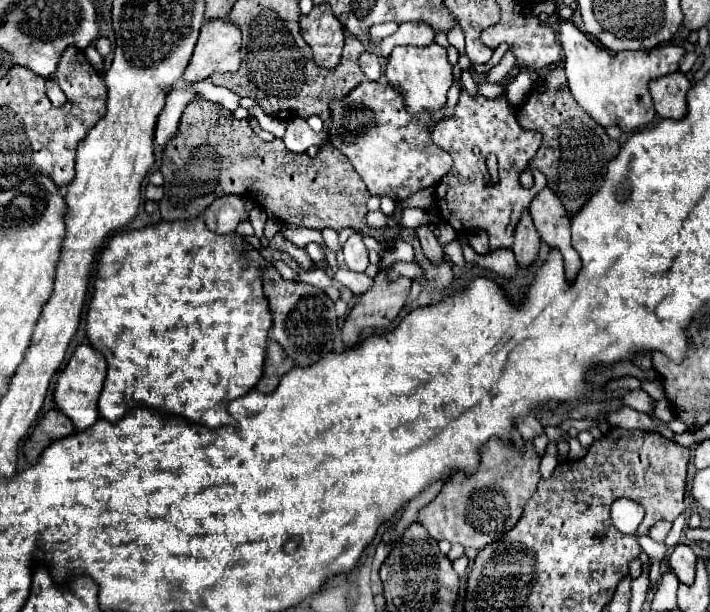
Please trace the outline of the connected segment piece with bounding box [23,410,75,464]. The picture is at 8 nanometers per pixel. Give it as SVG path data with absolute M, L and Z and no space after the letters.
M49 410L41 418L39 426L35 428L35 432L25 440L23 454L29 460L29 464L35 464L37 458L41 456L43 446L47 446L53 440L65 438L65 436L69 436L73 432L75 432L75 428L73 428L73 422L69 418L65 418L59 410Z

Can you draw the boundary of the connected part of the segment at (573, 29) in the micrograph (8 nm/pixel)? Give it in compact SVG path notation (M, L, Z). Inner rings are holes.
M559 20L559 42L565 54L565 74L569 90L577 104L603 128L617 126L623 132L645 128L657 118L649 94L649 80L677 72L679 60L685 54L683 48L671 44L663 48L653 48L651 52L611 54L609 50L589 40L571 20Z

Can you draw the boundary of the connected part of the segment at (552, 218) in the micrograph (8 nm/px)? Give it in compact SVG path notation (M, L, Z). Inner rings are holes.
M543 188L541 194L537 194L537 198L531 202L529 214L541 240L549 248L557 248L563 254L565 276L569 284L573 284L577 272L581 270L581 258L571 246L571 230L569 230L571 218L565 212L561 200L549 188Z

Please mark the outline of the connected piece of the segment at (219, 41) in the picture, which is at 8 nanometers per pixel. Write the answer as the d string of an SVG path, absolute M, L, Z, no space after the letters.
M227 18L205 22L181 80L199 82L213 72L235 72L241 64L239 50L241 32Z

